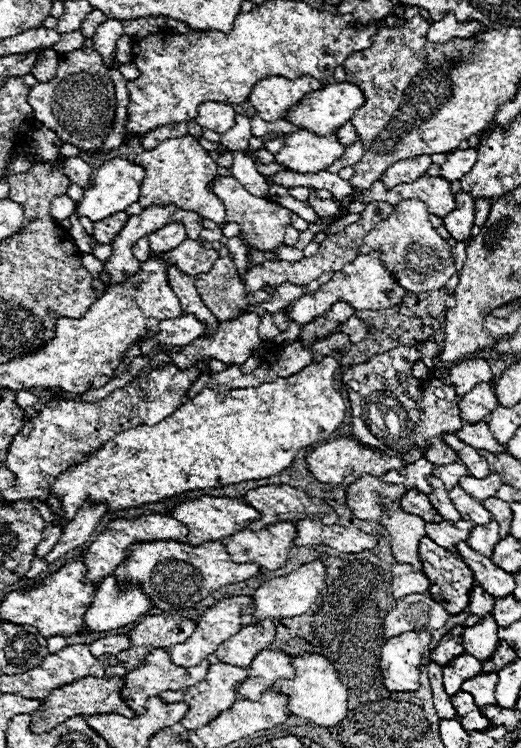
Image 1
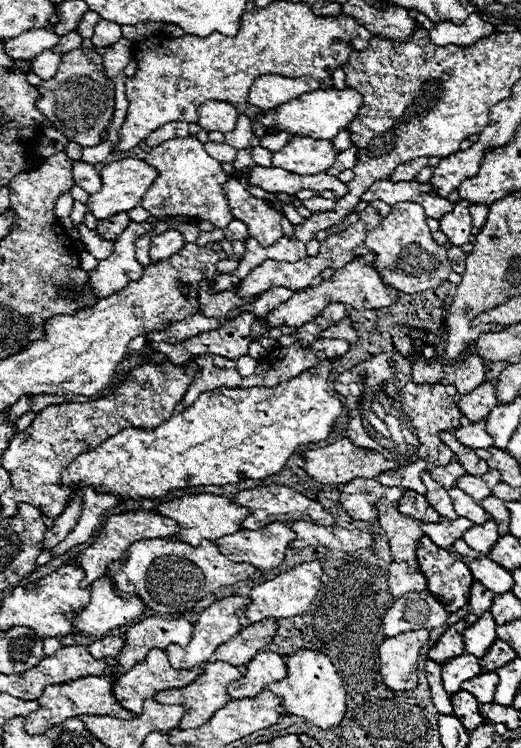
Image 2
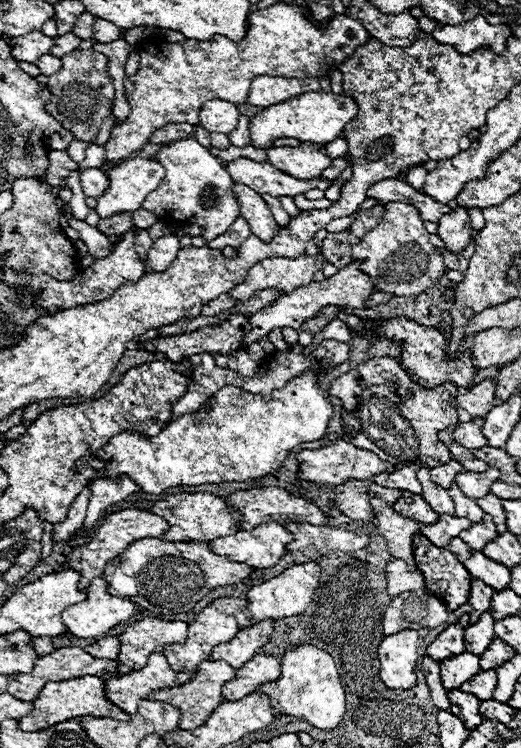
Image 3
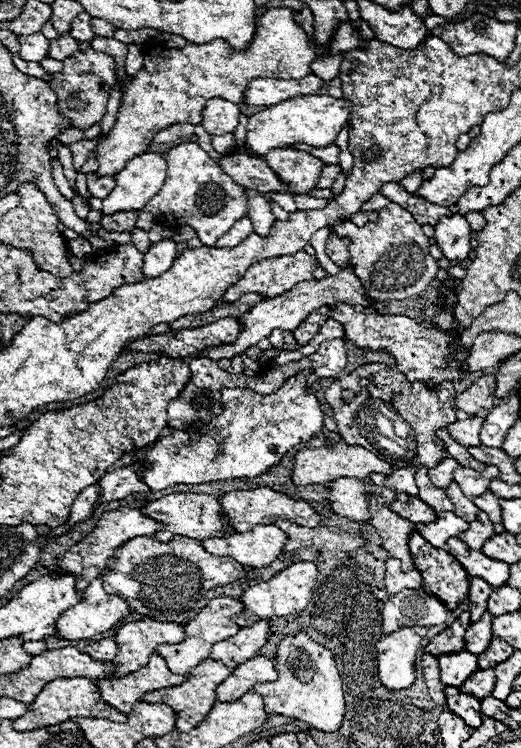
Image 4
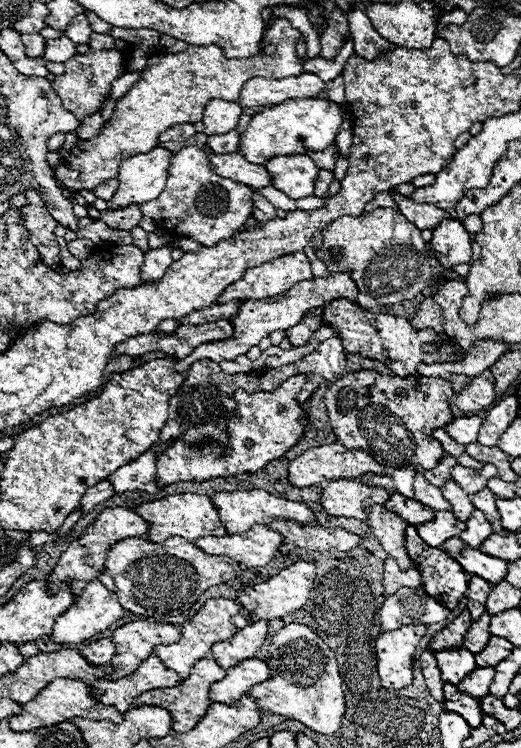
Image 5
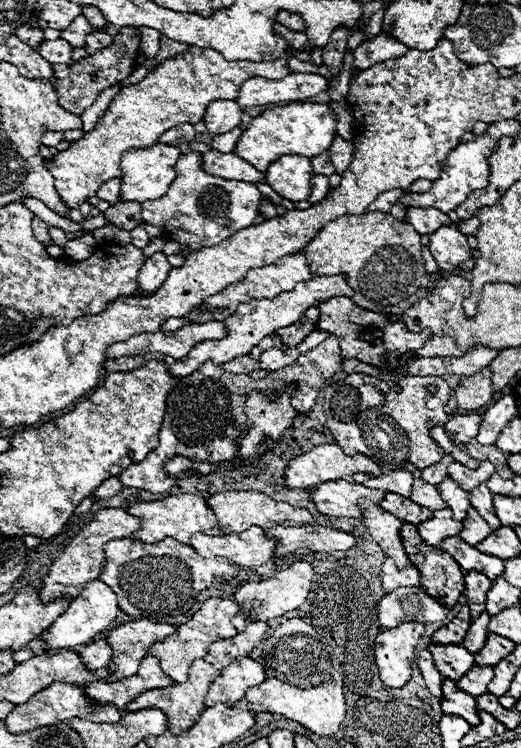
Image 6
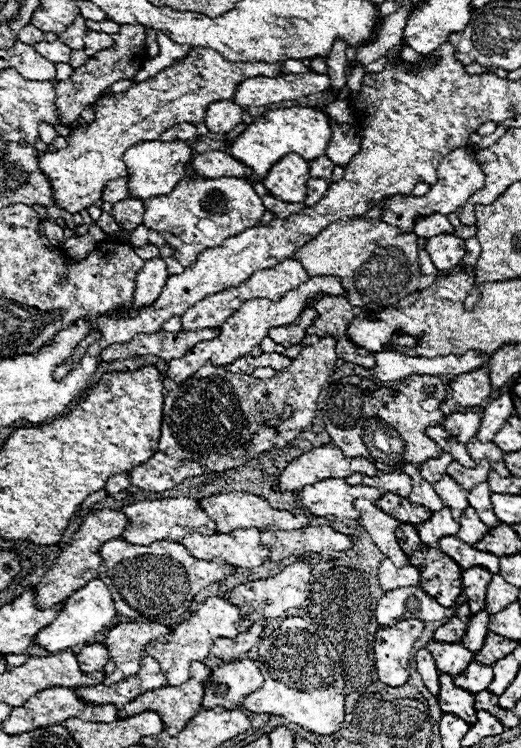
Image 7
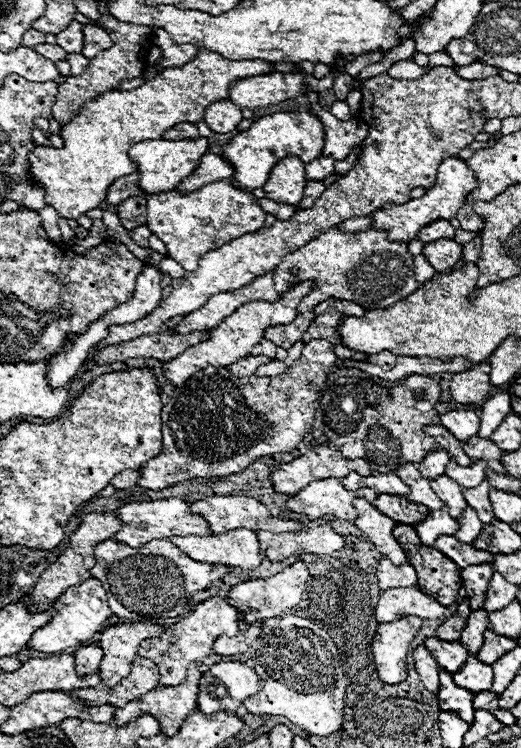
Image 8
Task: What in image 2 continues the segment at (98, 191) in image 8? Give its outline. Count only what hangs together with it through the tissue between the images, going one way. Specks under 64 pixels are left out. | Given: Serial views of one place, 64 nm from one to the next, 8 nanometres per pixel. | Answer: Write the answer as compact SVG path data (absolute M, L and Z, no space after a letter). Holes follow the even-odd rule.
M272 2L268 8L256 8L242 16L238 36L222 36L212 32L206 38L184 36L184 38L148 38L134 46L134 58L138 60L138 72L132 78L126 78L128 94L128 116L124 126L118 130L120 142L112 146L112 152L128 152L144 142L150 132L164 126L166 122L198 122L198 106L206 100L230 100L230 104L246 102L248 90L256 76L278 74L286 78L310 76L316 80L330 78L336 68L340 68L350 52L366 48L372 32L360 26L354 18L338 16L316 16L308 4L302 2Z

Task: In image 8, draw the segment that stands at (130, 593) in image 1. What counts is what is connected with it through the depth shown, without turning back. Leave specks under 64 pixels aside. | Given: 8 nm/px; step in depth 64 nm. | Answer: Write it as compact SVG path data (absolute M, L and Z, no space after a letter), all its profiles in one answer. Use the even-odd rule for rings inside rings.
M88 578L86 582L78 584L78 586L70 586L62 592L62 596L54 602L52 606L56 610L56 614L52 616L50 624L46 624L46 628L40 628L38 632L34 632L34 636L30 638L28 648L44 652L44 654L58 654L66 648L78 646L84 640L90 640L94 632L100 632L106 626L106 620L112 616L110 608L108 608L108 594L104 590L104 586L100 584L100 580L96 578Z

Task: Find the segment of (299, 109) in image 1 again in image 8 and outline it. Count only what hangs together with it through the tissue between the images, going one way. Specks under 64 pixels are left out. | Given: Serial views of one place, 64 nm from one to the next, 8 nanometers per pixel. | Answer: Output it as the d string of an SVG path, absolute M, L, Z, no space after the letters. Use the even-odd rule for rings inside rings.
M276 112L272 116L258 118L252 128L236 134L226 148L222 158L232 166L234 174L230 176L234 188L254 192L268 182L270 170L286 156L298 156L304 162L310 162L322 154L324 148L324 128L316 116L310 112Z

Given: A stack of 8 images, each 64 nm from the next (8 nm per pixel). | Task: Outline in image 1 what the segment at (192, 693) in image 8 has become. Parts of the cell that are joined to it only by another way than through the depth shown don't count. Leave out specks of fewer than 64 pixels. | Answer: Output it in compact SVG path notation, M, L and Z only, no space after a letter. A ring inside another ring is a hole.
M216 662L216 664L210 664L208 668L208 674L202 682L186 688L186 690L178 690L178 692L162 692L158 698L162 702L186 702L188 704L188 712L186 716L182 718L182 726L186 730L196 730L196 728L202 728L206 726L212 718L216 718L220 712L228 710L234 702L236 702L236 692L234 692L234 686L238 682L246 680L246 670L244 668L238 668L238 666L230 666L230 664L222 664L222 662Z

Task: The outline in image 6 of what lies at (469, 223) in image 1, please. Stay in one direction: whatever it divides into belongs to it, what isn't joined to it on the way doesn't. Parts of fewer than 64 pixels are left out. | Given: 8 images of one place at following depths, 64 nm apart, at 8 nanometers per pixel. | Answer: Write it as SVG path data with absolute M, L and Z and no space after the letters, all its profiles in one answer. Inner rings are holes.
M454 224L434 232L434 236L430 236L428 248L440 270L454 270L460 262L464 262L470 256L466 236L460 234Z

